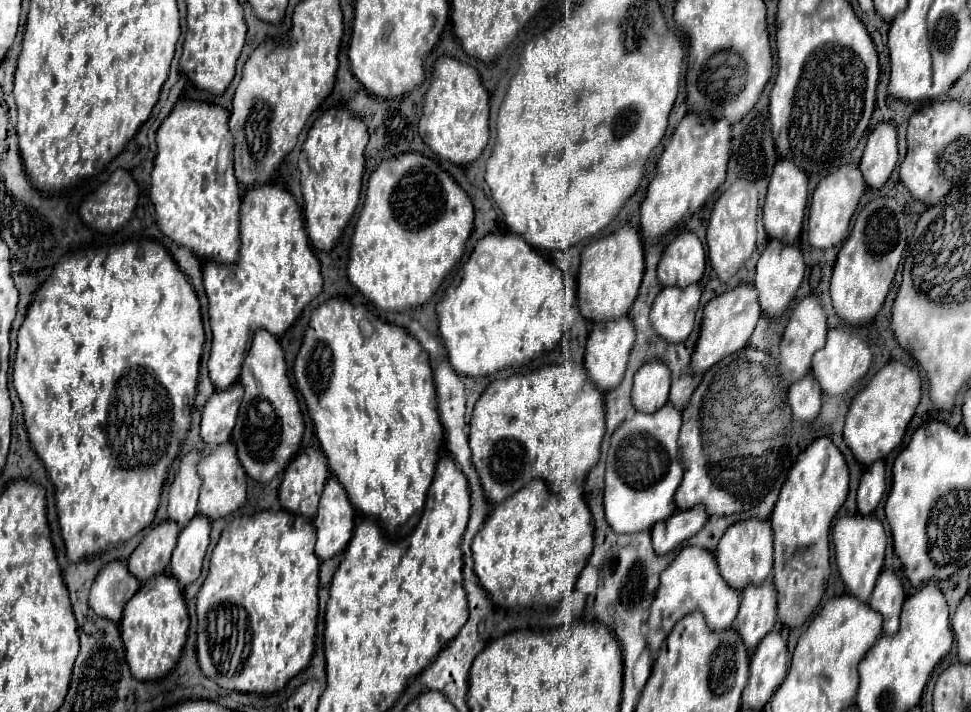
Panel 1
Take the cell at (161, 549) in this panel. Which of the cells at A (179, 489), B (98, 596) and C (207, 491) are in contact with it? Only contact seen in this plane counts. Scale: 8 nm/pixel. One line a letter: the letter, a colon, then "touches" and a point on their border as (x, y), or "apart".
A: touches (175, 523)
B: touches (132, 574)
C: apart

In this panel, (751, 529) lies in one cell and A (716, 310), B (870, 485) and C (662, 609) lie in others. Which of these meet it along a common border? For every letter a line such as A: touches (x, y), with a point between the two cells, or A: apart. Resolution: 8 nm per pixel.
A: apart
B: apart
C: touches (722, 576)

